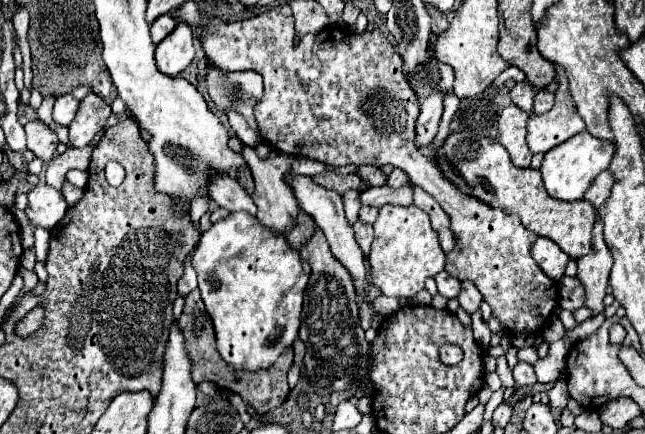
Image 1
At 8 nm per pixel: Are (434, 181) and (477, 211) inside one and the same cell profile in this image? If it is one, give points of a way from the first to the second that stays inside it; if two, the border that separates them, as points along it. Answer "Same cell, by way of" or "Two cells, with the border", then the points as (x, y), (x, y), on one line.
Same cell, by way of (454, 203)

